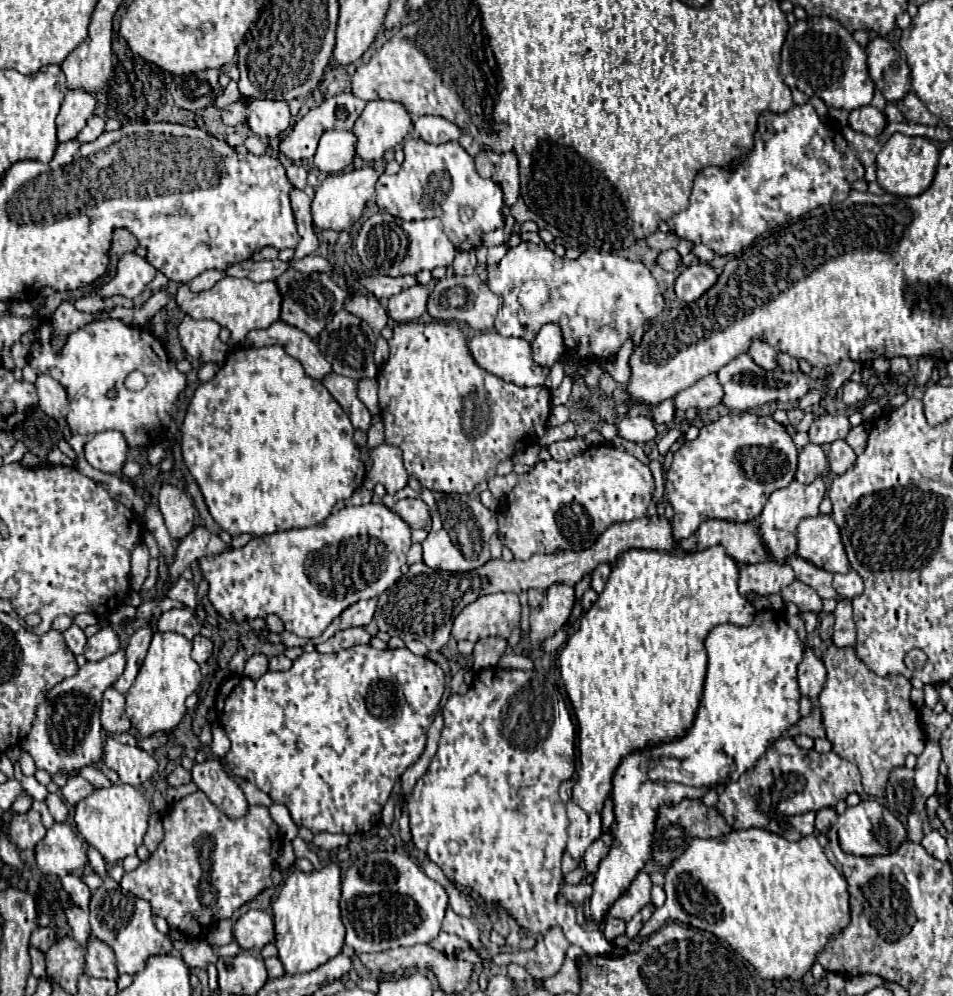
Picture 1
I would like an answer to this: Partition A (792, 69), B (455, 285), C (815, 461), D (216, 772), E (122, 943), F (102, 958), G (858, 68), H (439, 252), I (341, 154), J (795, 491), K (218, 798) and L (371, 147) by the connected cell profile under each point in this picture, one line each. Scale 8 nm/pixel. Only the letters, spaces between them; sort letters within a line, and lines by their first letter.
A G
B
C
D K
E
F
H
I
J
L

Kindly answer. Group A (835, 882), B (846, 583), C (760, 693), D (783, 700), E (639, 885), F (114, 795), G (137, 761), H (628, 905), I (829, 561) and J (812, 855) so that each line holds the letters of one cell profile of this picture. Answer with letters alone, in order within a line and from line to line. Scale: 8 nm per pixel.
A J
B
C D
E H
F
G
I

